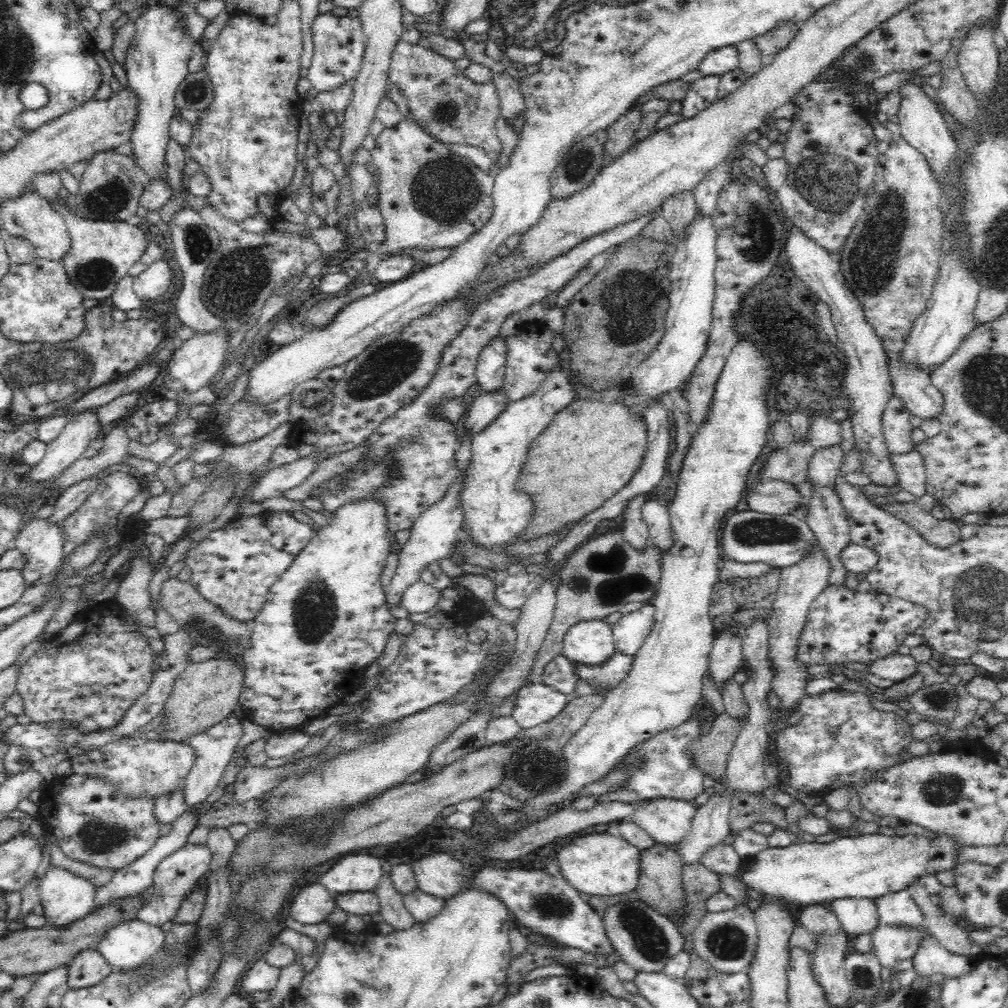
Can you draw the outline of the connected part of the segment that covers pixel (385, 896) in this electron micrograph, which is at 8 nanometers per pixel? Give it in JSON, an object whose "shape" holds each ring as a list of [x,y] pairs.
{"shape":[[[384,872],[374,892],[379,899],[383,920],[394,930],[406,930],[414,924],[414,917],[405,907],[402,893],[394,887],[390,872]]]}

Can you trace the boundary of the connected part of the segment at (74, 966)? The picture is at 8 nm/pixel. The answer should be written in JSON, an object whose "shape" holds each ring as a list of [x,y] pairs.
{"shape":[[[81,949],[68,963],[66,982],[70,989],[88,988],[104,980],[112,971],[97,949]]]}

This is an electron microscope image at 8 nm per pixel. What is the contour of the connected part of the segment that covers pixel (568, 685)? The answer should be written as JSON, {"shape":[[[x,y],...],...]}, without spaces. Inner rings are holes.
{"shape":[[[564,654],[554,656],[546,666],[541,676],[542,683],[562,693],[570,694],[579,681],[575,673],[574,663]]]}

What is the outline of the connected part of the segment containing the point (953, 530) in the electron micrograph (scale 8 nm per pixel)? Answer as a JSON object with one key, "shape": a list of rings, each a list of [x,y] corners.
{"shape":[[[864,494],[870,503],[890,513],[910,525],[928,544],[946,548],[958,542],[961,538],[959,521],[947,517],[946,519],[933,518],[930,512],[926,511],[917,502],[890,502],[875,503],[874,494]]]}

